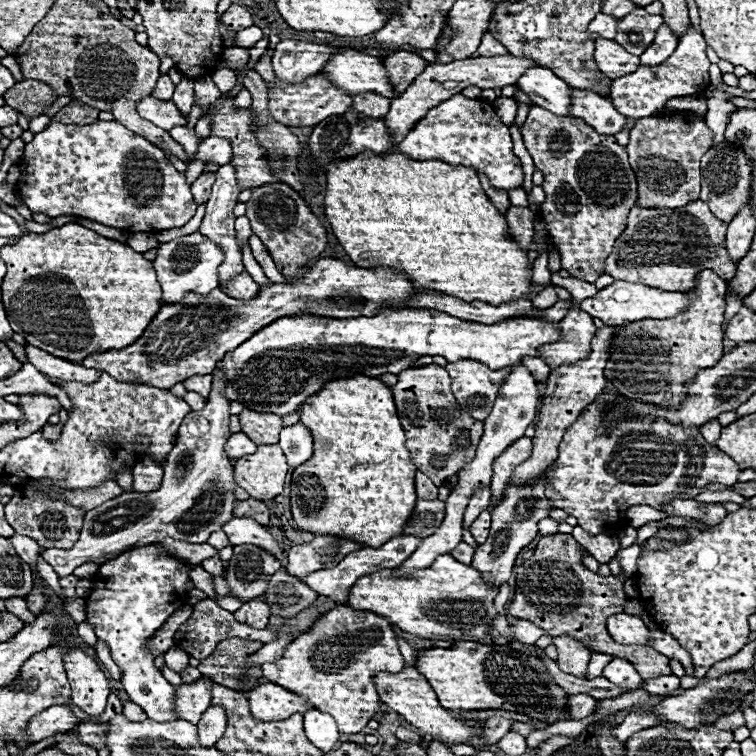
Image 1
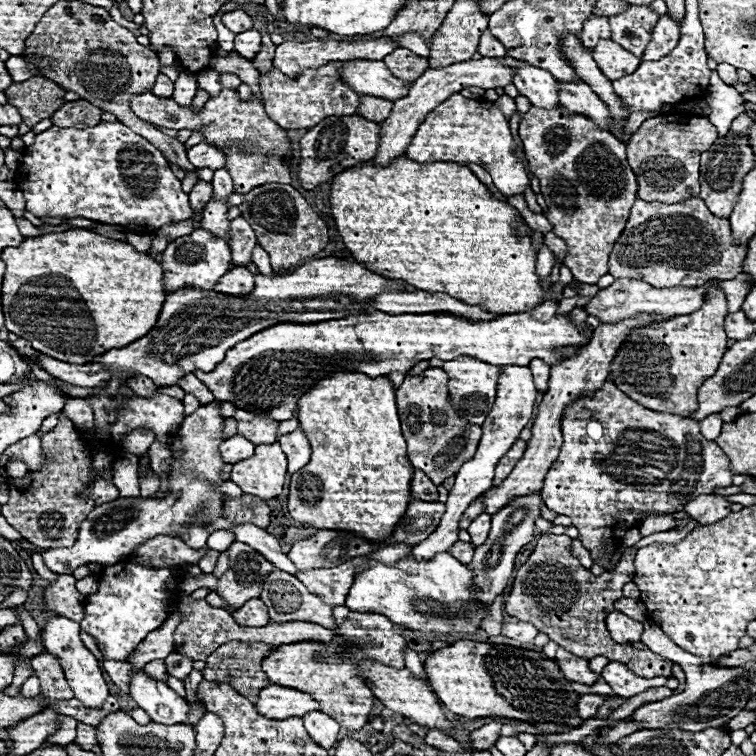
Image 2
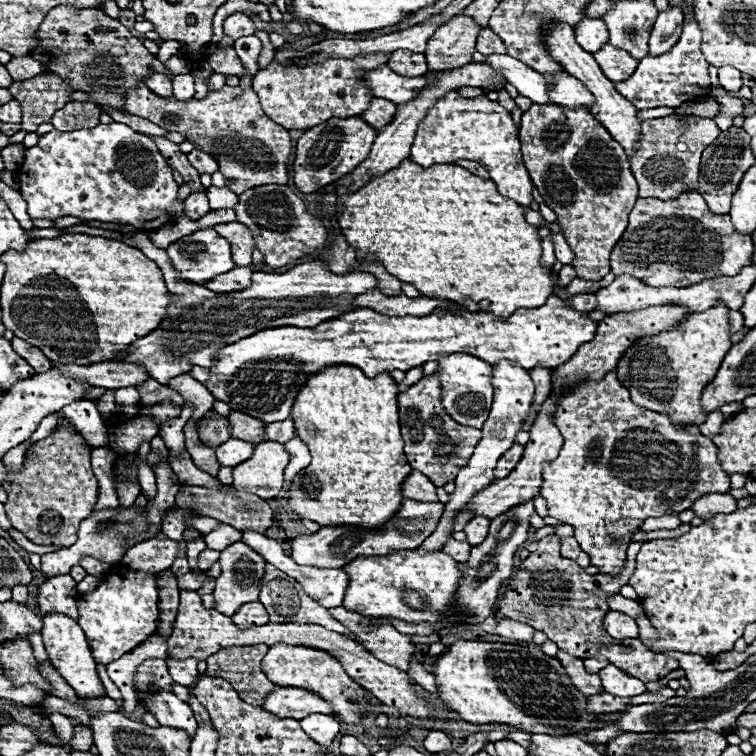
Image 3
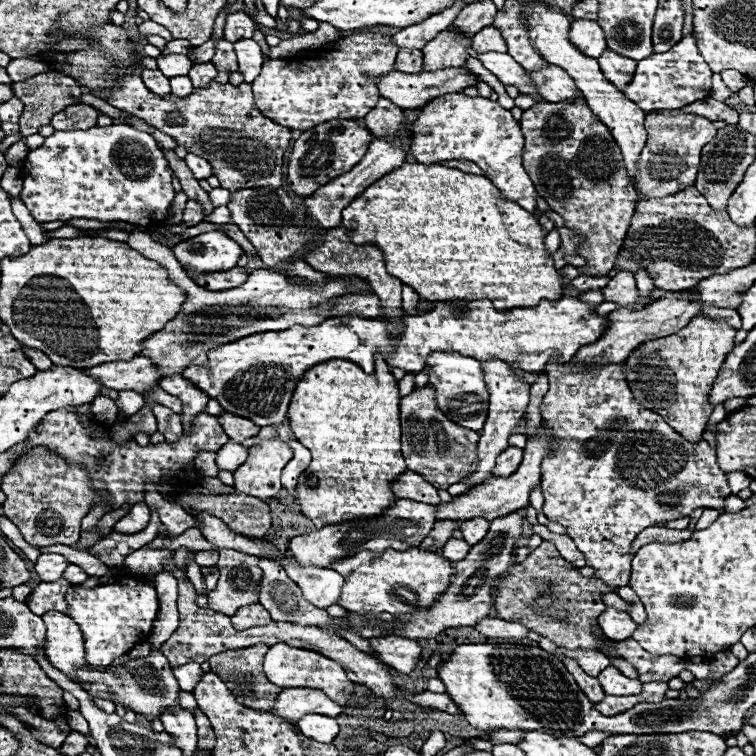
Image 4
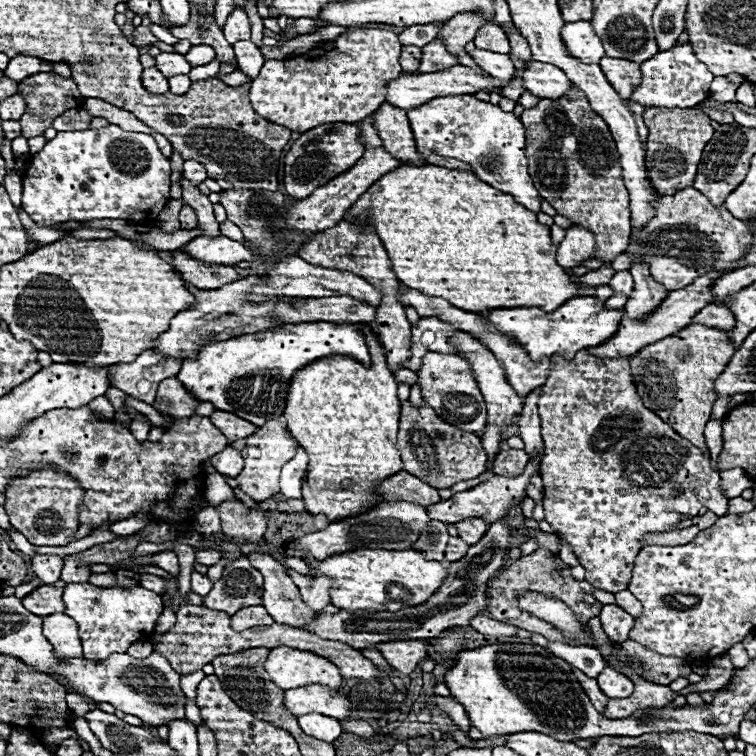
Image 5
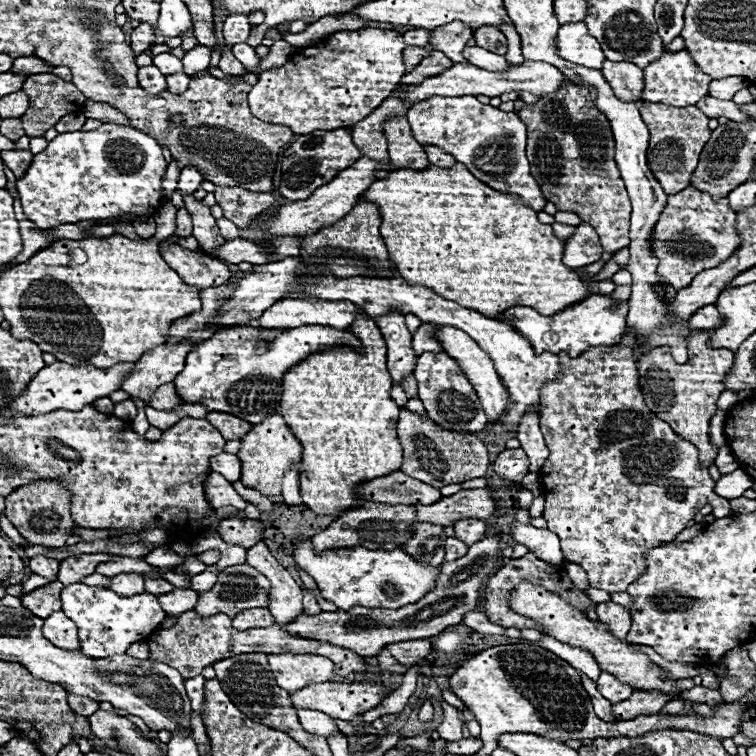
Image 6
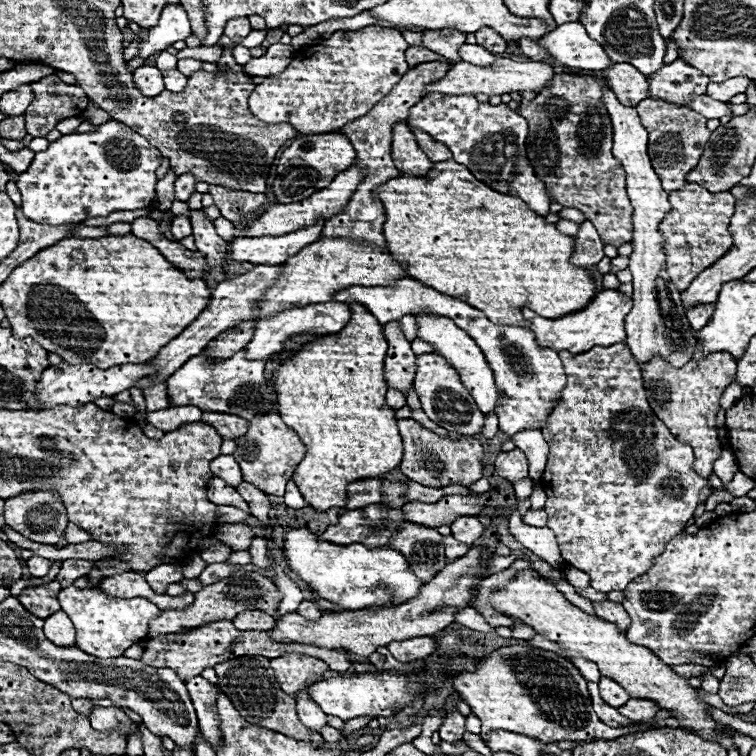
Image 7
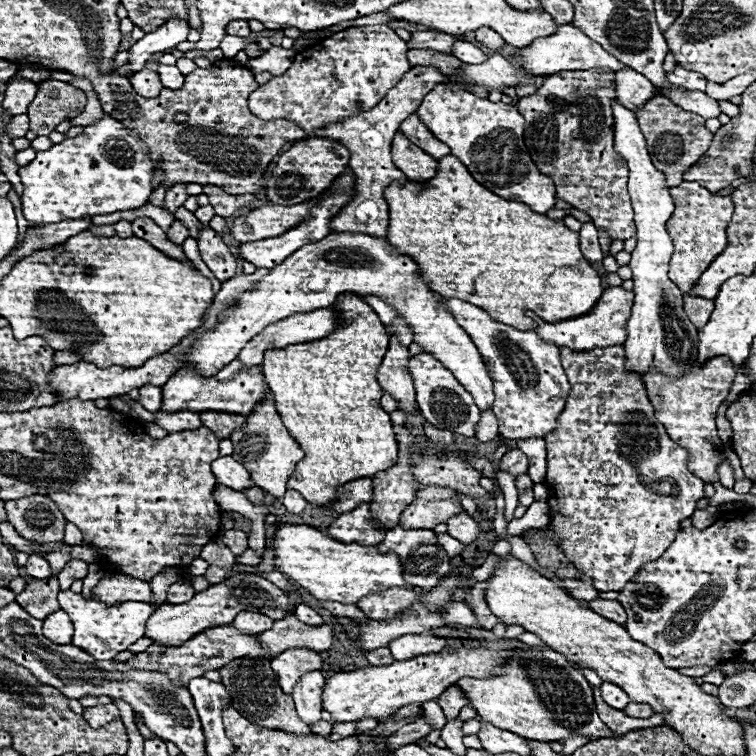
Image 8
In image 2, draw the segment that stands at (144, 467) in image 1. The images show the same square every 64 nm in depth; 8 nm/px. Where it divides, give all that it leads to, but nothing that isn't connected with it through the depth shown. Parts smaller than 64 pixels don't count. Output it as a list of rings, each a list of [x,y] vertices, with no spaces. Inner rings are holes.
[[[149,467],[148,474],[139,475],[139,486],[141,497],[152,497],[160,488],[160,478]]]

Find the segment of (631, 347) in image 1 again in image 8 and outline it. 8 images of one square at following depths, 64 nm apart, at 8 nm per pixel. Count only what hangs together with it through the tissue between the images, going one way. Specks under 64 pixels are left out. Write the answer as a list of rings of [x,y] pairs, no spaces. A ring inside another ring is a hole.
[[[724,356],[708,360],[704,366],[694,364],[694,368],[686,372],[686,376],[680,380],[666,380],[666,376],[656,372],[648,372],[644,376],[644,384],[648,390],[648,398],[656,410],[656,418],[664,424],[668,436],[688,450],[690,472],[694,472],[694,476],[698,476],[706,484],[718,482],[716,468],[726,458],[724,452],[720,450],[722,442],[716,436],[714,418],[718,412],[718,406],[728,396],[734,376],[736,376],[736,366],[730,364],[730,360],[726,360]]]

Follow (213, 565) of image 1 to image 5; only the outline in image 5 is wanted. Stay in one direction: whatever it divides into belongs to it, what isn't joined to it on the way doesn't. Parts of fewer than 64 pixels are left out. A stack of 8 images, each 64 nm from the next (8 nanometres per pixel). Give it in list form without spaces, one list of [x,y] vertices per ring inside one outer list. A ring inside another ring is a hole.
[[[198,550],[198,552],[196,552],[196,560],[198,560],[200,564],[204,564],[204,566],[212,566],[212,564],[216,564],[220,558],[222,558],[222,554],[220,554],[218,550]]]

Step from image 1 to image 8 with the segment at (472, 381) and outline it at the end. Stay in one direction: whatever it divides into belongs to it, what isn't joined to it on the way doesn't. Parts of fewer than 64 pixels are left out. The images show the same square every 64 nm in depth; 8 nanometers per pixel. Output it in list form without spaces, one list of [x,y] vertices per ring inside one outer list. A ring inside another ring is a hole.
[[[418,354],[412,356],[406,364],[414,388],[416,388],[416,402],[424,414],[424,418],[438,430],[450,430],[452,434],[462,436],[474,436],[474,428],[480,418],[480,410],[476,408],[470,392],[452,376],[450,370],[446,370],[438,360],[434,360],[430,354]]]

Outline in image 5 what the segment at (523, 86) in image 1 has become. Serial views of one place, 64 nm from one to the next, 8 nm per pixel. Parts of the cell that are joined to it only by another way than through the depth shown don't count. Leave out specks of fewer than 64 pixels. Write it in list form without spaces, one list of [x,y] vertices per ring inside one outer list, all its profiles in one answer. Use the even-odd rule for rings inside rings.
[[[474,48],[472,52],[468,52],[468,56],[474,58],[474,62],[488,72],[490,76],[502,80],[502,82],[510,82],[516,74],[516,68],[510,60],[508,54],[496,54],[496,52],[488,52],[488,50],[478,50]]]

